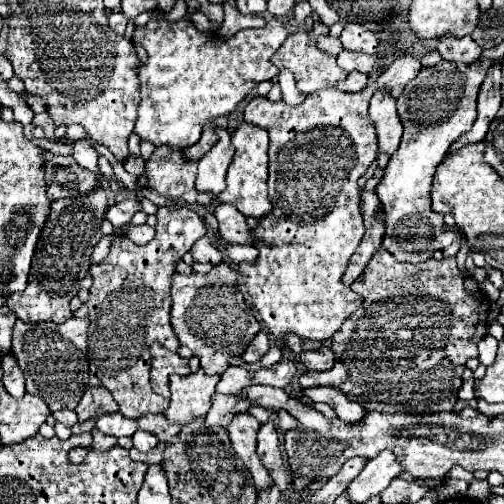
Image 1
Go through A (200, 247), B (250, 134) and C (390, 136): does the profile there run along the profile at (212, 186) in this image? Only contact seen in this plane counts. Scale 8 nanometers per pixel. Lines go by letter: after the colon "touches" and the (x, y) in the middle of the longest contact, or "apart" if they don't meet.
A: apart
B: touches (229, 164)
C: apart

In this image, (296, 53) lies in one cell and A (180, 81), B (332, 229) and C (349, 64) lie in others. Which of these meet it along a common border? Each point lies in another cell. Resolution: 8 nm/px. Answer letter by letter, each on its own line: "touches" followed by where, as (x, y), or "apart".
A: touches (276, 51)
B: touches (320, 89)
C: touches (340, 67)

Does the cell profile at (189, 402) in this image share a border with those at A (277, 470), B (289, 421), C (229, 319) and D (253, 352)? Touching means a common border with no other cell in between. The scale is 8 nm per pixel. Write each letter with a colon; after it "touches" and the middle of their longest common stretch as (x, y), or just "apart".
A: apart
B: apart
C: touches (208, 373)
D: apart

